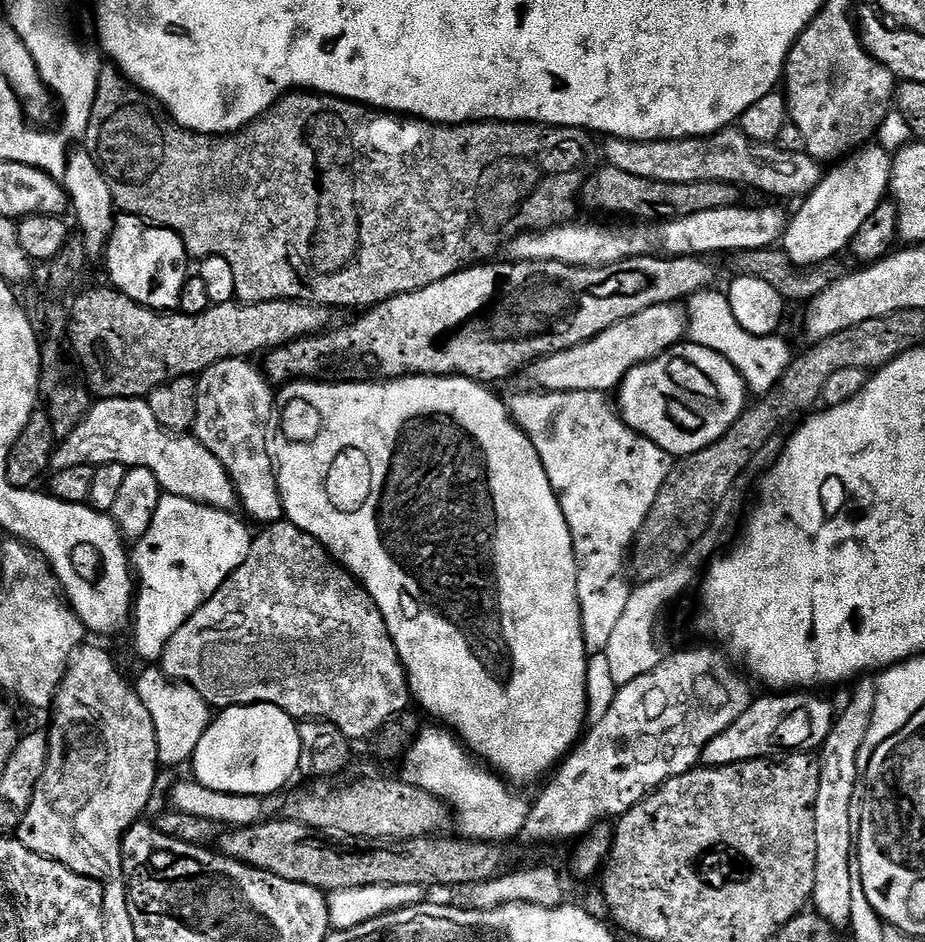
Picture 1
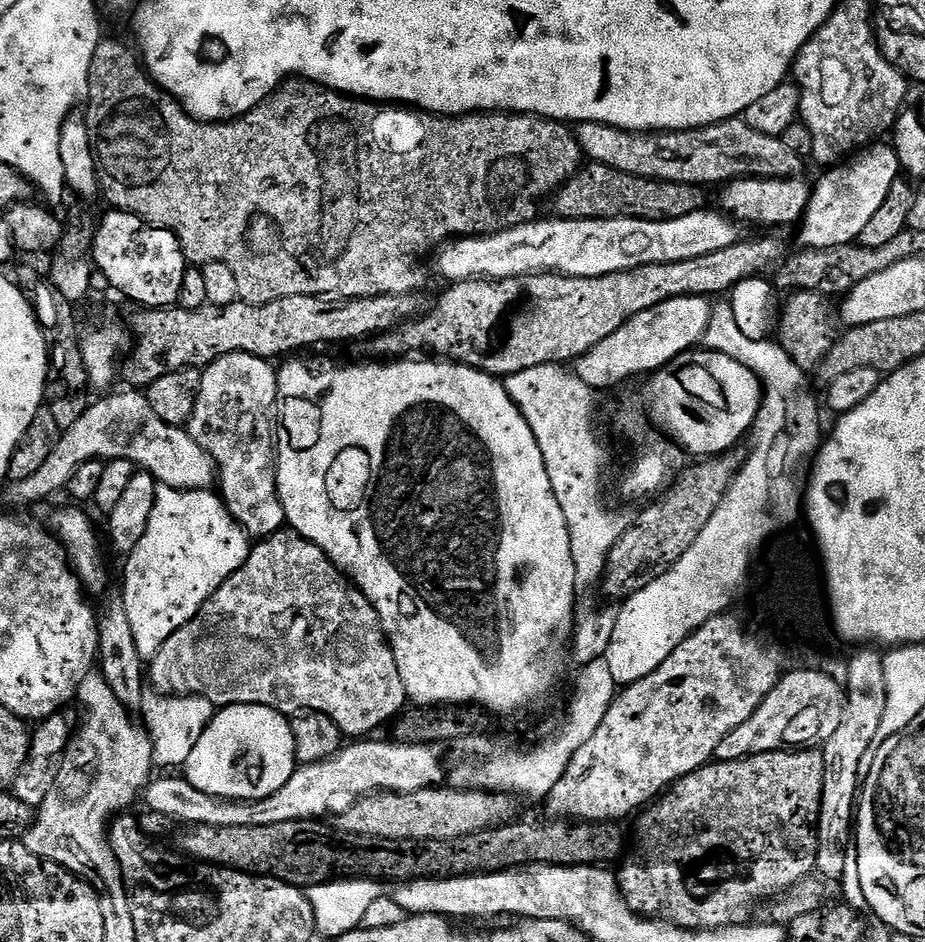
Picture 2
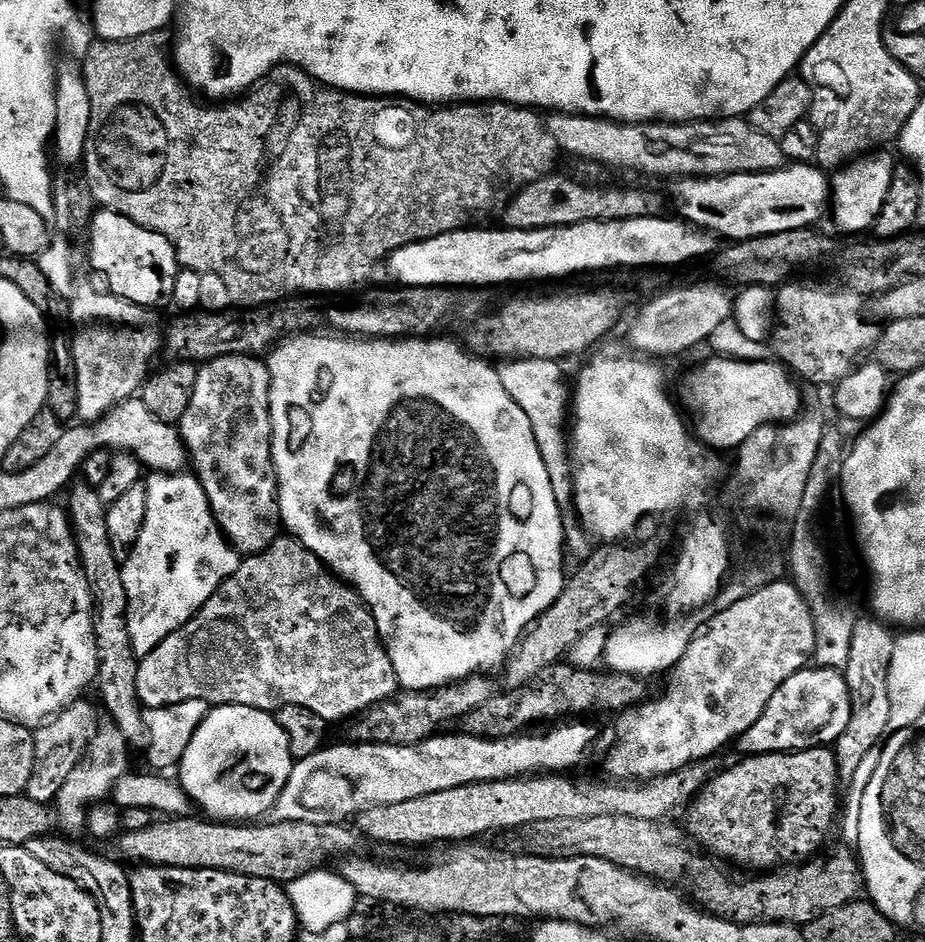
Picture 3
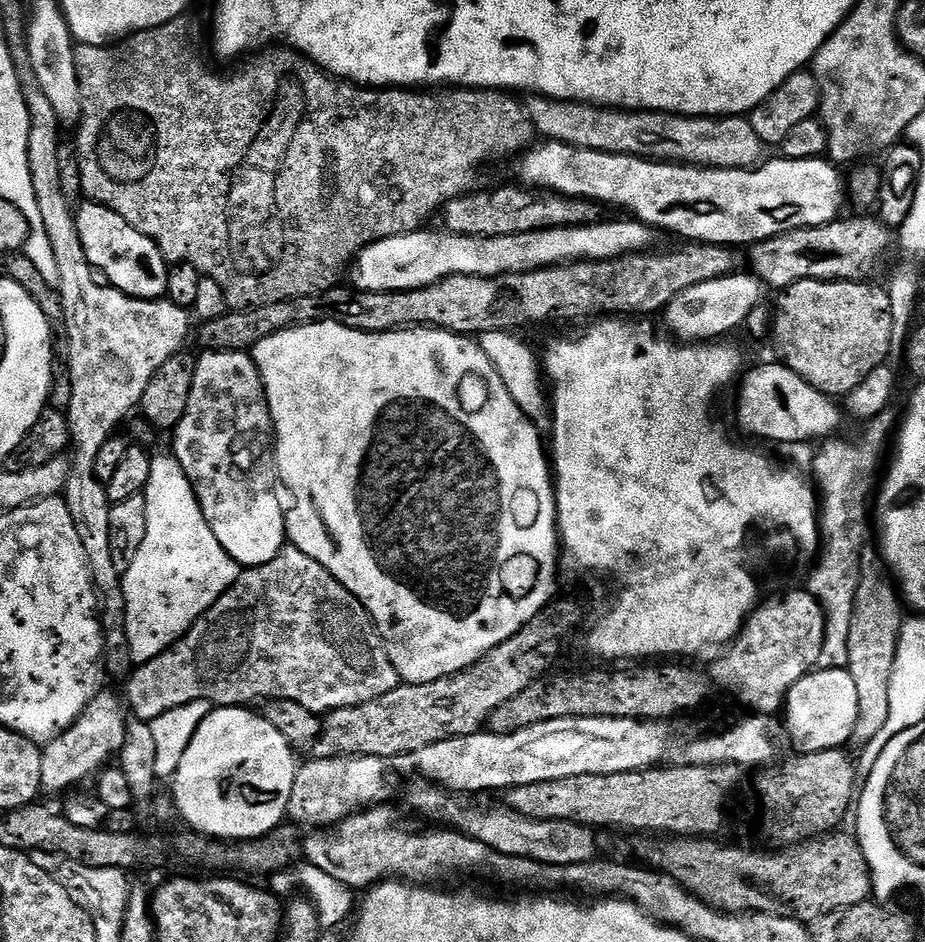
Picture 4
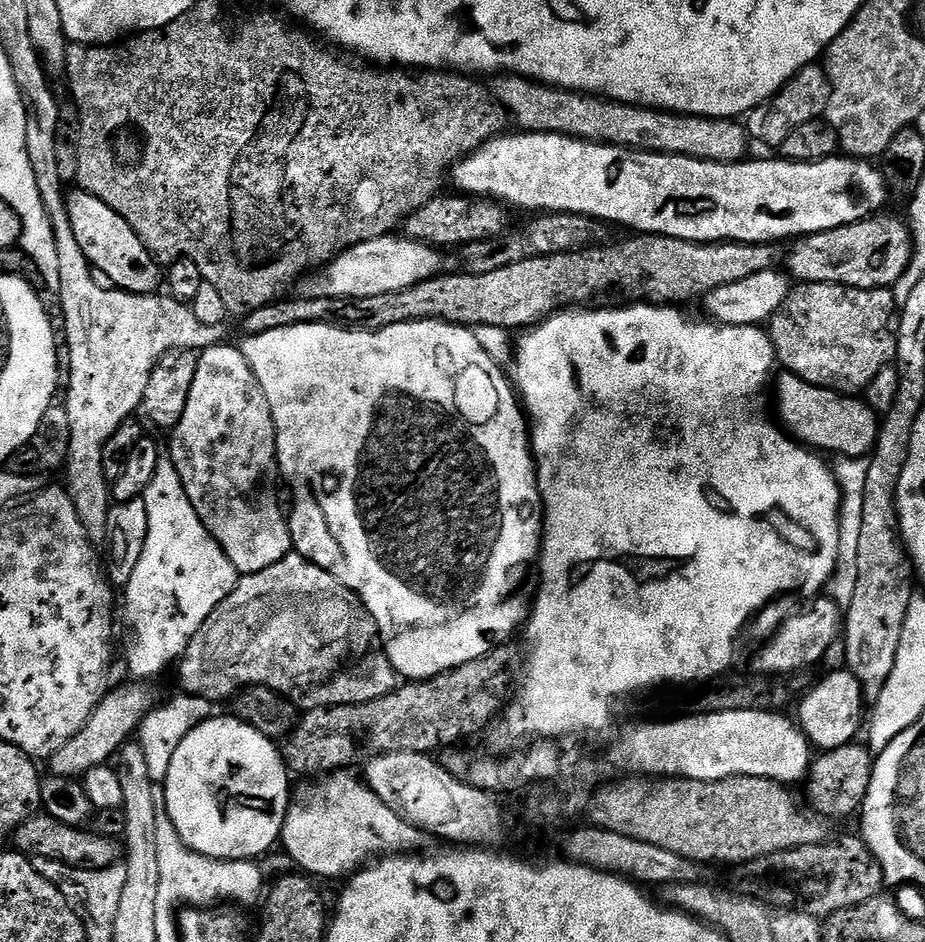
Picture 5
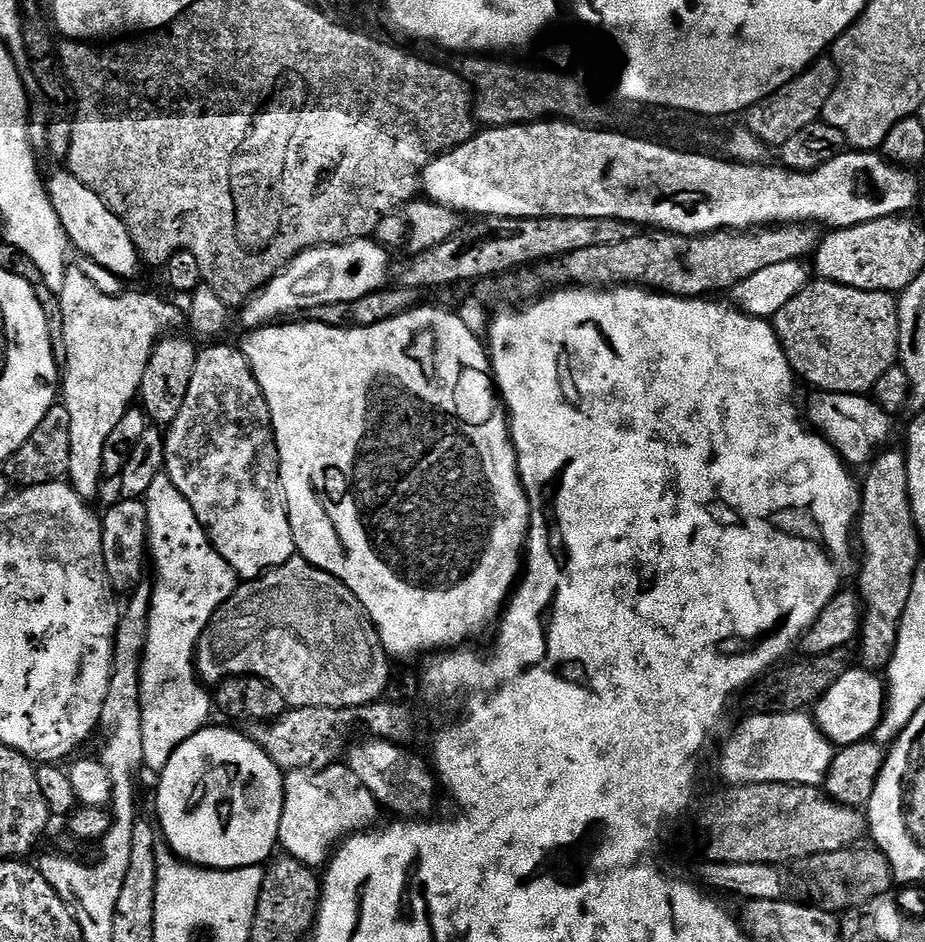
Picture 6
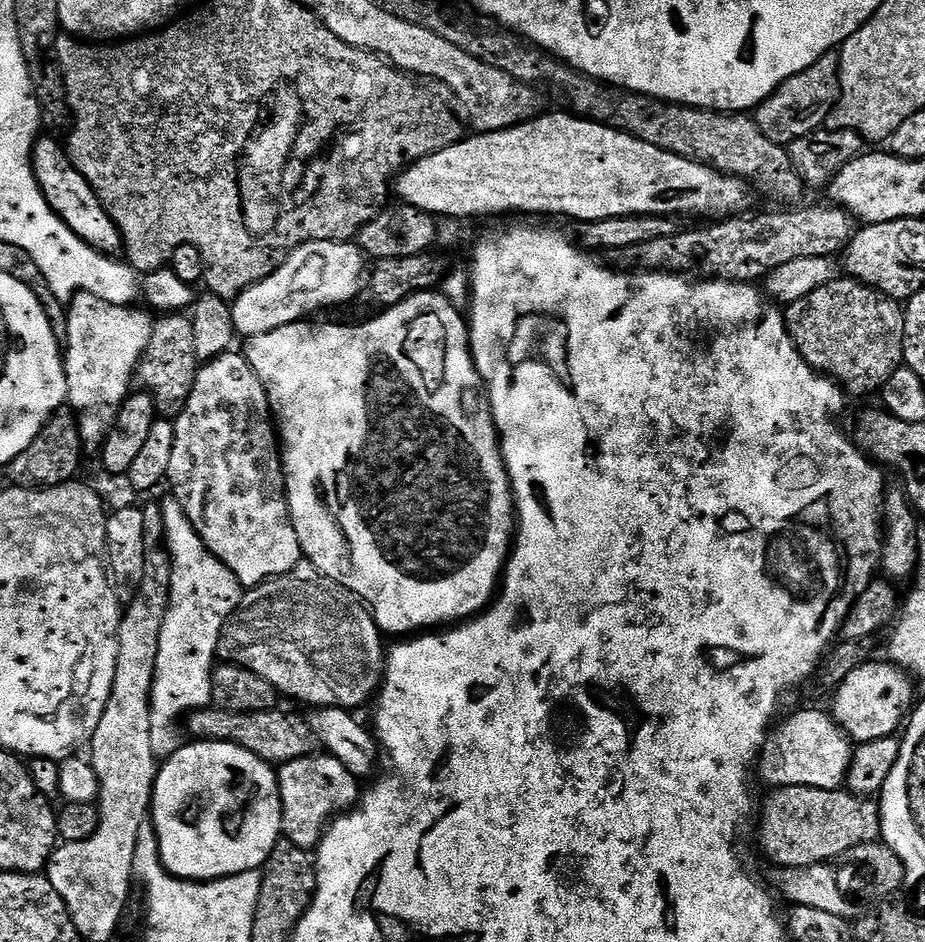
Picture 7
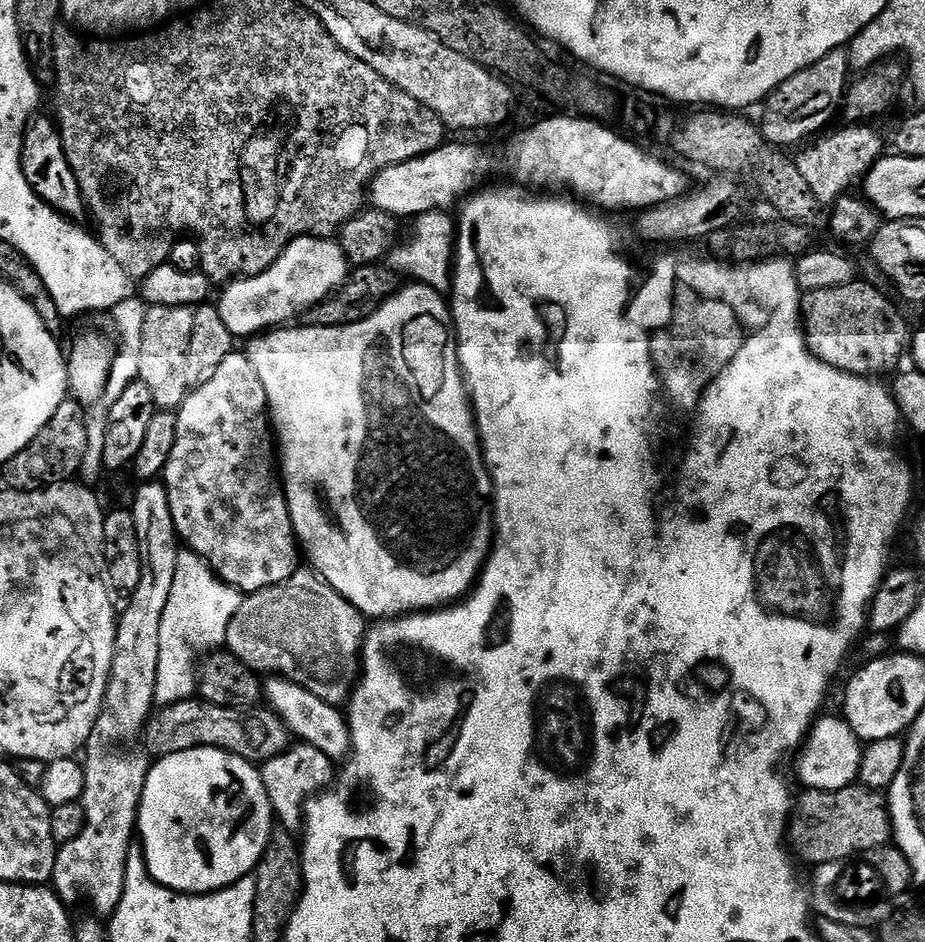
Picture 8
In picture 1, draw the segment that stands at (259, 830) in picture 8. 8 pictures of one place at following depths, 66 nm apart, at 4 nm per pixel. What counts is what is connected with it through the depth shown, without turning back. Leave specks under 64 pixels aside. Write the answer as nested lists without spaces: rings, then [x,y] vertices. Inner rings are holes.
[[[239,704],[237,708],[223,709],[213,719],[212,723],[208,725],[206,734],[202,734],[202,738],[198,742],[198,746],[194,750],[190,761],[190,769],[192,768],[191,775],[202,786],[206,786],[210,790],[218,790],[219,792],[225,792],[226,794],[242,794],[243,796],[262,796],[265,798],[275,797],[276,791],[279,788],[284,788],[292,780],[292,775],[295,777],[300,770],[300,729],[297,721],[290,714],[286,714],[278,706],[273,704]]]

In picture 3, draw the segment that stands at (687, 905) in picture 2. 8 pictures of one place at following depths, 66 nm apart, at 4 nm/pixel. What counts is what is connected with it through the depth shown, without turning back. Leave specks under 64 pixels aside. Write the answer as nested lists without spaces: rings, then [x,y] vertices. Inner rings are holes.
[[[825,746],[801,752],[770,752],[766,756],[750,756],[741,761],[717,776],[715,773],[697,792],[696,799],[687,805],[688,835],[711,855],[744,870],[775,870],[813,859],[832,832],[836,795],[842,791],[835,751]]]

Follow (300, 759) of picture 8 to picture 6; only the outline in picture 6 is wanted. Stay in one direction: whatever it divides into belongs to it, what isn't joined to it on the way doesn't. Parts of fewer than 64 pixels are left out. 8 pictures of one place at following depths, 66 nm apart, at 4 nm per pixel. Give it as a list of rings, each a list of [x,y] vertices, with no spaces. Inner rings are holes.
[[[337,762],[329,768],[303,768],[292,770],[284,777],[284,805],[282,806],[282,822],[280,823],[279,847],[298,862],[307,864],[310,868],[319,869],[332,859],[338,845],[353,834],[369,831],[372,824],[380,816],[381,805],[362,786],[362,778],[354,774],[347,763]]]

